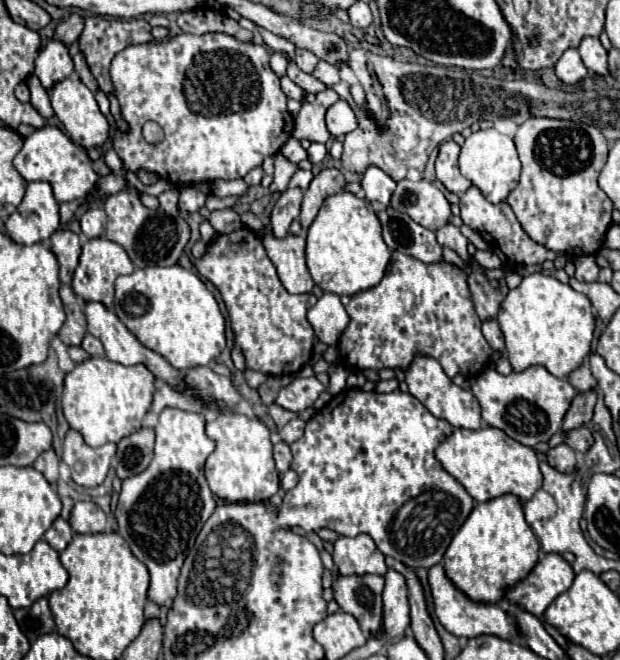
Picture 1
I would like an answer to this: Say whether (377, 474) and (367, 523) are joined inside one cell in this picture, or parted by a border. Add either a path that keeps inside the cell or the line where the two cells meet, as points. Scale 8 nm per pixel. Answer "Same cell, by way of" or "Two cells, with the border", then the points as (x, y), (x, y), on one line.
Same cell, by way of (374, 499)

